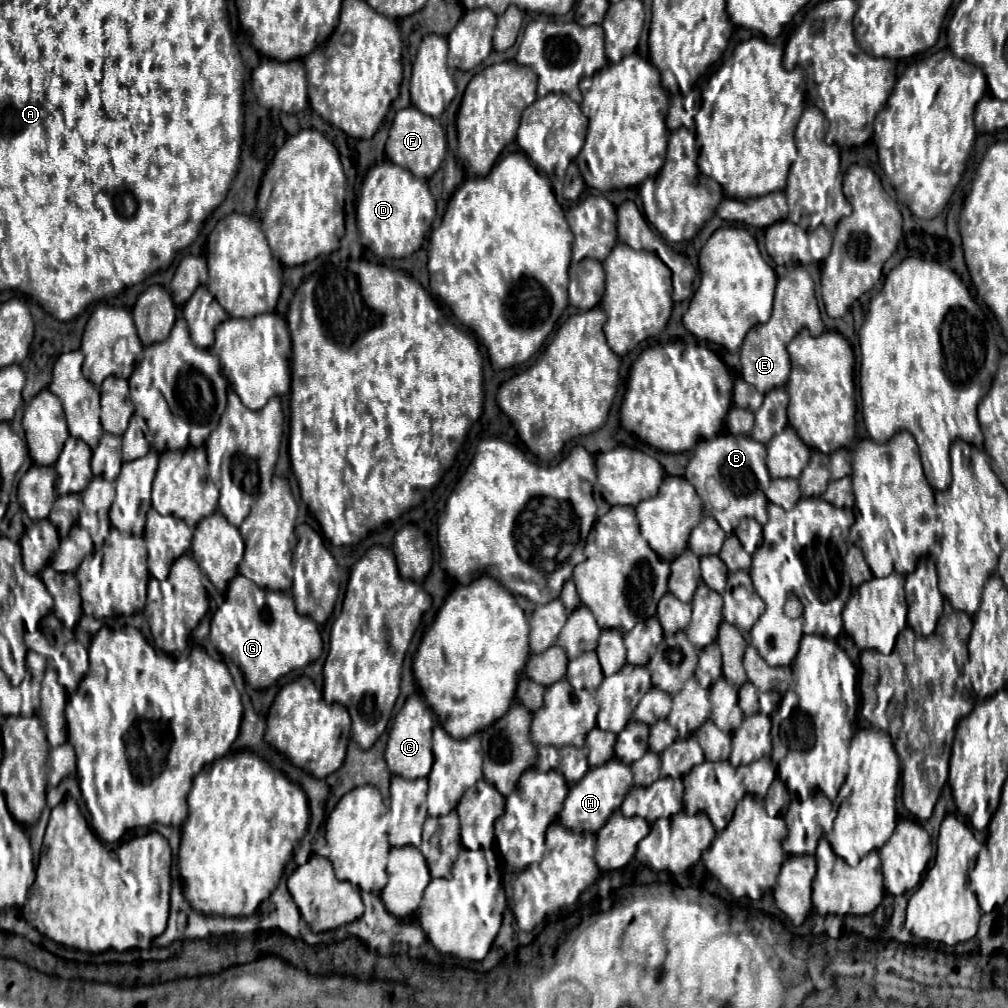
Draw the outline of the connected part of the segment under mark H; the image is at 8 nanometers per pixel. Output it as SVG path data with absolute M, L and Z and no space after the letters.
M611 758L601 766L591 768L577 784L571 786L563 810L559 814L559 822L573 830L573 832L597 832L605 820L621 806L625 794L633 788L633 772L627 764L621 764L621 760Z

